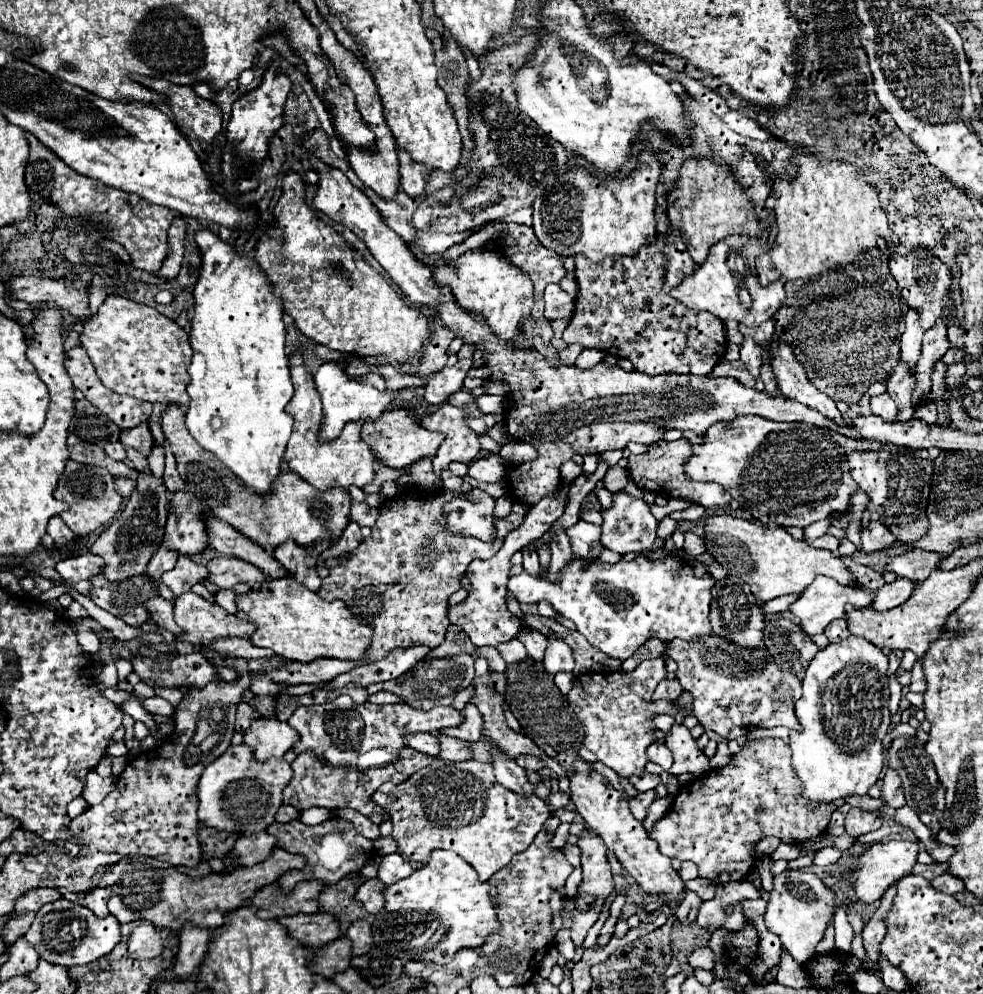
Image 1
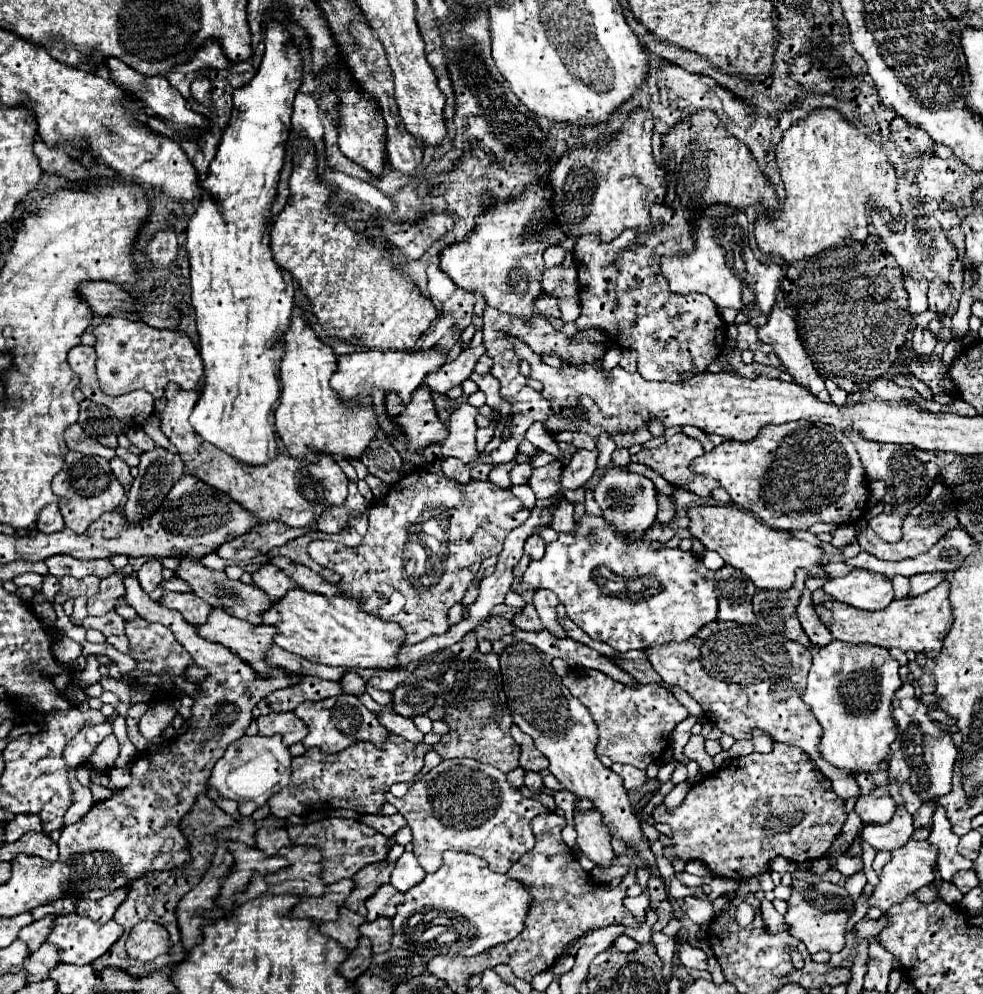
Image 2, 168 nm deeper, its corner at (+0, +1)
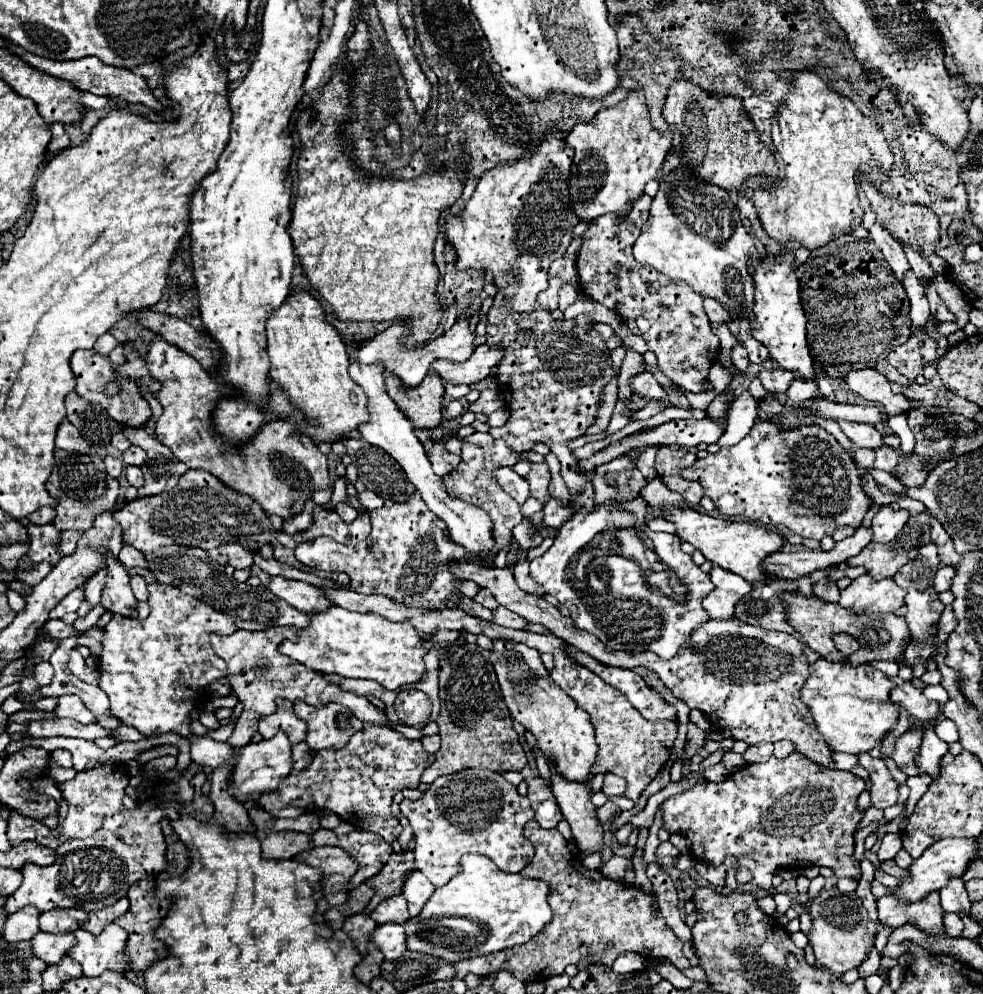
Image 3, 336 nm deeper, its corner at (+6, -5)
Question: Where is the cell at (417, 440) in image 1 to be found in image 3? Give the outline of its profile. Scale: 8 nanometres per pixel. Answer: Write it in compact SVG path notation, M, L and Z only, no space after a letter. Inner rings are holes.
M427 373L419 387L403 387L399 377L387 375L385 389L415 427L433 429L441 423L441 403L445 387L443 379L437 373Z

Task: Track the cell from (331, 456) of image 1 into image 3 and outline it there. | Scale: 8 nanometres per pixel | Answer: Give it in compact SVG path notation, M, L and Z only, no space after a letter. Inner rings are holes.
M293 289L283 305L269 313L267 317L267 353L271 361L271 377L287 391L289 399L307 415L307 421L313 421L317 425L299 423L299 431L311 437L315 443L319 441L341 441L341 437L347 437L349 431L357 429L367 419L367 397L363 389L349 377L349 357L345 351L345 345L335 331L331 323L325 319L325 311L321 303L305 289Z

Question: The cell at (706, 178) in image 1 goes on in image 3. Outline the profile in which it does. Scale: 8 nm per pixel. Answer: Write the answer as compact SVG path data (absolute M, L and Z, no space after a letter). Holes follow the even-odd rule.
M677 77L667 91L663 117L673 131L673 151L691 171L707 179L707 183L739 191L753 175L777 175L775 157L771 149L761 143L741 99L709 93L701 85Z

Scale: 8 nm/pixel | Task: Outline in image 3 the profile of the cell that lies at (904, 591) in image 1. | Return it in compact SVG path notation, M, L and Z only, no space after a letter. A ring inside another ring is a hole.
M943 565L937 575L935 575L935 589L937 591L949 591L951 589L951 583L953 583L953 577L955 577L955 567L951 565Z

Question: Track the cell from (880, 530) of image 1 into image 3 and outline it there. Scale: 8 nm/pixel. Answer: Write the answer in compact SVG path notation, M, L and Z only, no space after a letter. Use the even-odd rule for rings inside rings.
M885 505L875 517L873 517L873 541L879 543L889 543L897 537L897 533L903 529L903 525L909 519L909 511L907 509L891 509L889 505Z

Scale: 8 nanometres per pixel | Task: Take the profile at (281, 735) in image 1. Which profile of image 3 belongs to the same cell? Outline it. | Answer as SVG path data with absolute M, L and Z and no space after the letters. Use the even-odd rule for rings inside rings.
M277 701L277 711L259 719L259 733L263 739L271 739L277 731L287 733L291 743L301 743L307 735L307 725L293 713L291 701Z

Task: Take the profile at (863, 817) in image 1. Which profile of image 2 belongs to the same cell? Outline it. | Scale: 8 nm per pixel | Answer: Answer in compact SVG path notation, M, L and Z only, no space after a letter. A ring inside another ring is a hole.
M875 789L871 795L861 795L855 803L855 813L865 825L885 825L895 813L895 803L889 797L887 789Z

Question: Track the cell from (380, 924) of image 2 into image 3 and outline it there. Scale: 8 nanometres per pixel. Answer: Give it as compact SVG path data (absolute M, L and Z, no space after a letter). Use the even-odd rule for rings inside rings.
M391 923L379 925L373 931L371 941L383 951L385 959L389 959L389 961L399 959L407 951L407 933L405 933L403 925L391 925Z

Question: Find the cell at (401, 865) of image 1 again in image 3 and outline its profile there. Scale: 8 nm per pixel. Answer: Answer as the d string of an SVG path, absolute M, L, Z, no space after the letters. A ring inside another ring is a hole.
M413 871L411 875L407 875L407 883L403 885L403 897L409 901L411 919L421 913L423 905L429 901L433 891L435 887L429 883L429 879L421 871Z

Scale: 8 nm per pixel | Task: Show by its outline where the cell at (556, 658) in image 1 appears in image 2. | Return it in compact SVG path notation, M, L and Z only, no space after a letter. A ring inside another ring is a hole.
M539 589L535 593L535 597L533 597L533 605L537 609L537 615L539 615L543 627L549 633L553 633L555 637L565 637L567 635L565 629L557 621L557 611L555 609L557 609L559 601L557 601L557 595L555 593L549 593L547 589Z

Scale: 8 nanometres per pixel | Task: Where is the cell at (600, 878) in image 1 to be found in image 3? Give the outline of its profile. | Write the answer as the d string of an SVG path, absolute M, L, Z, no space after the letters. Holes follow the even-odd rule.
M555 763L551 767L551 789L565 821L571 825L573 839L581 851L599 853L603 847L603 827L591 803L591 789L585 783L567 781L559 775Z

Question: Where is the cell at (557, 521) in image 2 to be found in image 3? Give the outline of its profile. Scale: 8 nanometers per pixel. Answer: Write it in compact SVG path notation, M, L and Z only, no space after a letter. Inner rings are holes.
M549 455L549 469L551 469L551 487L549 487L549 491L551 491L551 497L559 497L559 499L563 499L563 503L567 503L569 497L571 497L569 487L565 485L563 477L559 475L559 469L561 469L559 463L551 461L551 459L553 459L553 455Z

